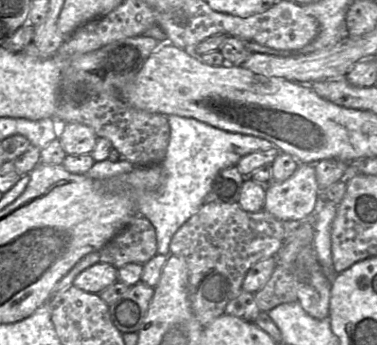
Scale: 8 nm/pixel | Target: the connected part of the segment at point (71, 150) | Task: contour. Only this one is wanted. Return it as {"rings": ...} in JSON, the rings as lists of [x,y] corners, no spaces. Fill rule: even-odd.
{"rings":[[[55,118],[53,125],[56,136],[66,154],[91,153],[98,137],[89,126],[77,122],[61,122]]]}

